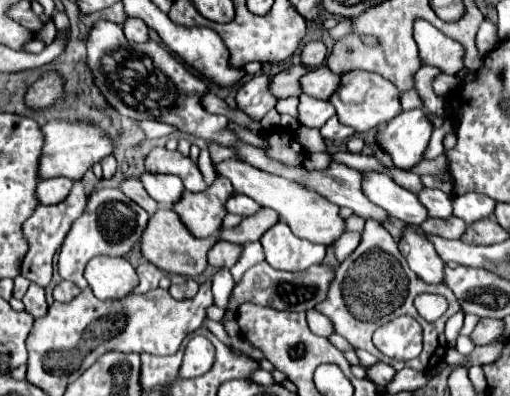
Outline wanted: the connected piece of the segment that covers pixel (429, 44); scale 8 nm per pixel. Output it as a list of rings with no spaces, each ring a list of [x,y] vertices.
[[[423,19],[415,21],[413,35],[420,49],[422,65],[438,67],[446,75],[456,75],[462,69],[462,47],[454,39],[444,37]]]

